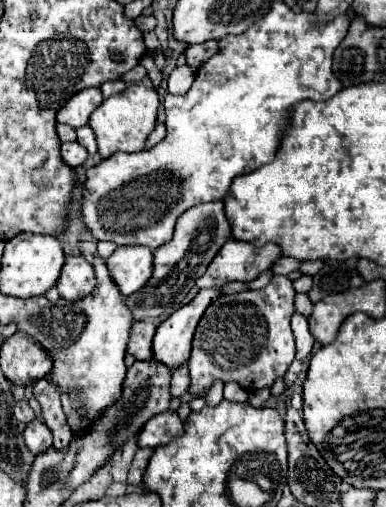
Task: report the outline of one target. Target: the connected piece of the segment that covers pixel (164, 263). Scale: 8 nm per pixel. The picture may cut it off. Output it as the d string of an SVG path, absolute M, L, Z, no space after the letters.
M221 200L193 206L185 214L181 214L171 242L167 242L165 246L155 250L155 262L153 262L155 268L153 268L151 280L147 282L147 286L143 286L141 292L135 292L127 298L133 318L135 320L157 318L161 314L171 314L177 308L181 308L185 296L195 286L197 278L201 278L205 274L205 270L211 264L211 260L215 258L215 254L221 250L221 246L229 238L231 238L231 226L225 218Z

